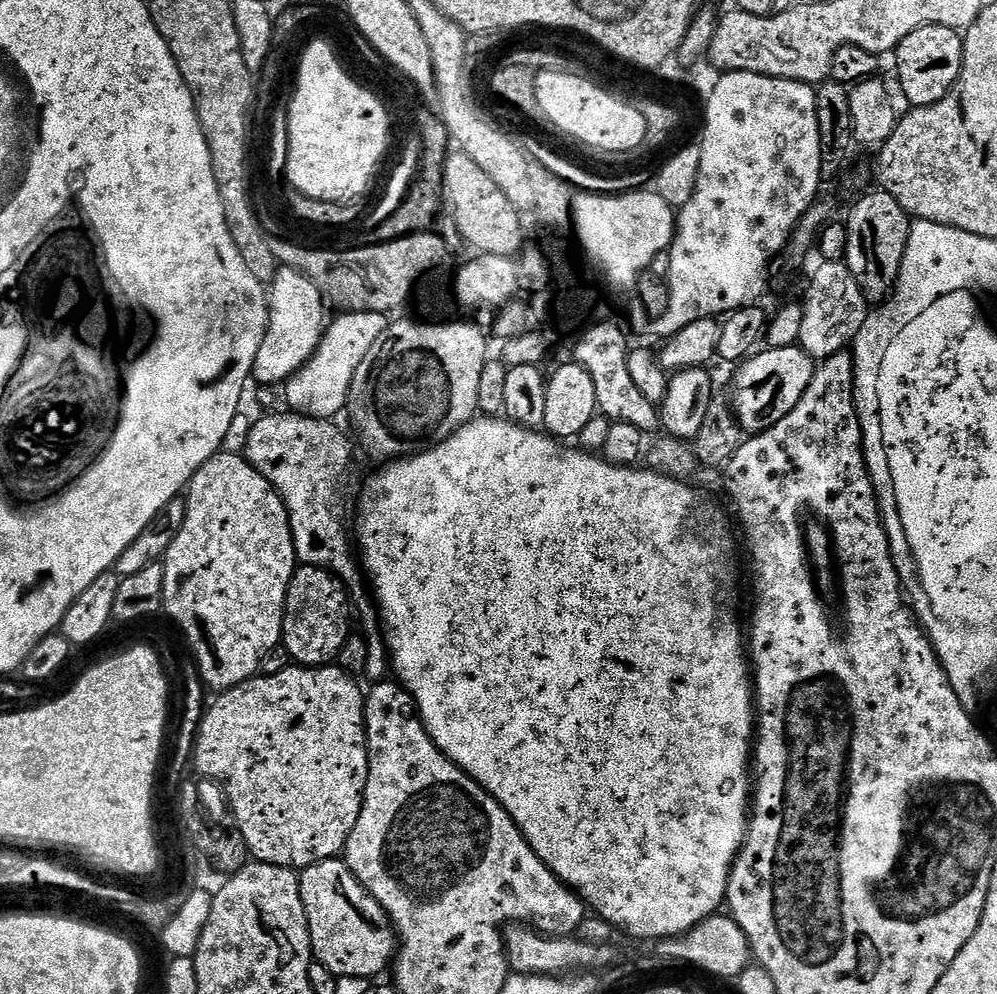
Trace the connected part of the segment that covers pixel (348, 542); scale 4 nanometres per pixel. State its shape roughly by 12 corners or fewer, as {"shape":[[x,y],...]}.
{"shape":[[257,417],[244,459],[288,511],[300,564],[347,586],[389,675],[382,621],[350,535],[352,444],[336,422]]}

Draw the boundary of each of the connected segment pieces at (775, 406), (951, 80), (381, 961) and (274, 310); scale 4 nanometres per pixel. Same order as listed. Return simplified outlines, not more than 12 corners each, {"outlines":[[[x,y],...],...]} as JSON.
{"outlines":[[[799,346],[765,347],[737,372],[745,433],[782,422],[817,365]],[[922,26],[894,49],[909,105],[946,98],[964,61],[961,33]],[[343,859],[299,873],[315,963],[389,971],[386,910]],[[287,266],[272,279],[252,376],[283,385],[326,329],[325,297]]]}

